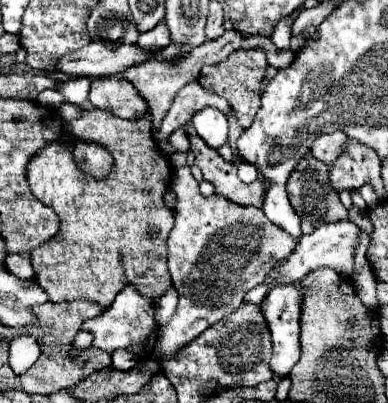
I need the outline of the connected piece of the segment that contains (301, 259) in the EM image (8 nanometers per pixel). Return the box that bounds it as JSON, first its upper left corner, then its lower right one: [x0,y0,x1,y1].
[267,220,359,286]

